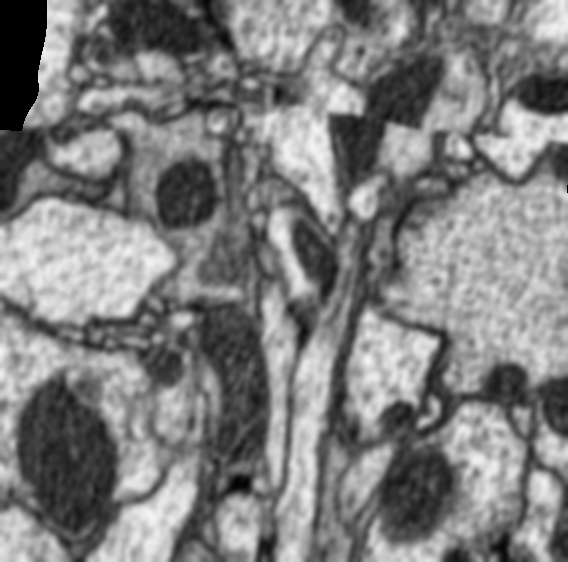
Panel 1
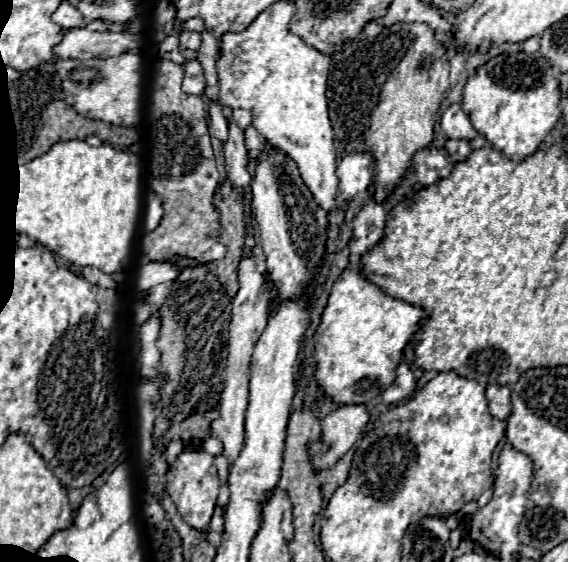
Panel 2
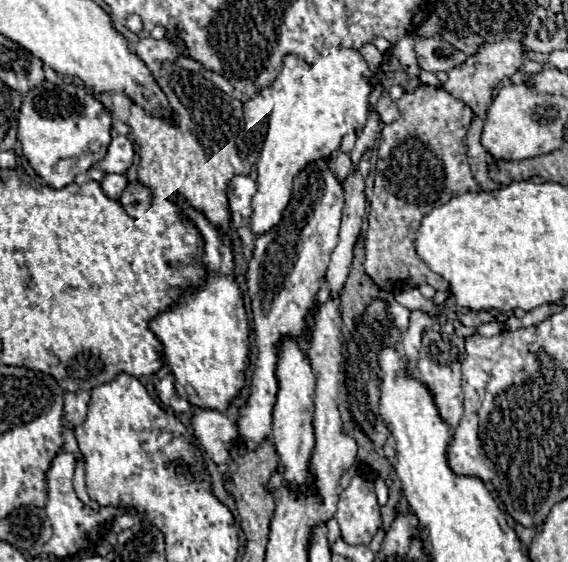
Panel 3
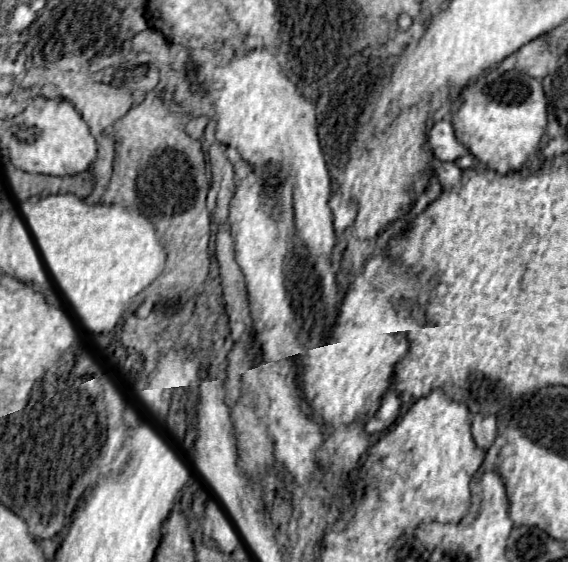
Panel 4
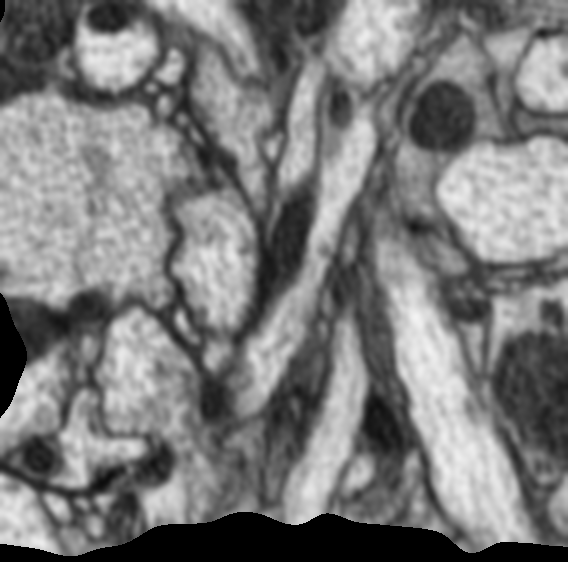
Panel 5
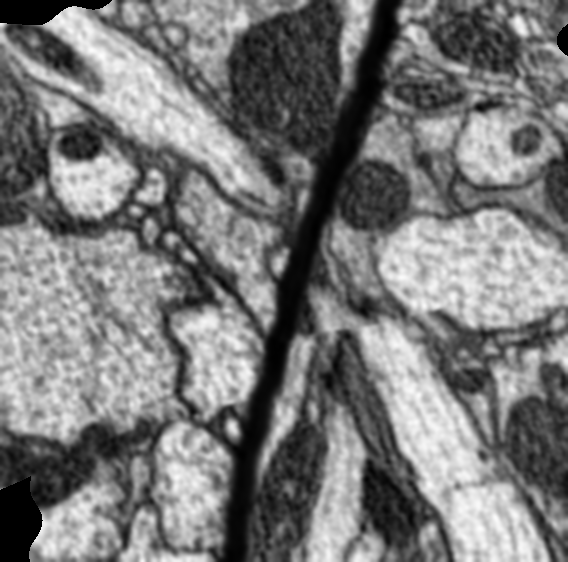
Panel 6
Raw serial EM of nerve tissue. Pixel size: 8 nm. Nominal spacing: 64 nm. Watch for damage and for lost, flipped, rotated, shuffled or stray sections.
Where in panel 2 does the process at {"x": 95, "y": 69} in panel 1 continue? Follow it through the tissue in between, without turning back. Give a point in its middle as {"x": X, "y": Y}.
{"x": 94, "y": 0}

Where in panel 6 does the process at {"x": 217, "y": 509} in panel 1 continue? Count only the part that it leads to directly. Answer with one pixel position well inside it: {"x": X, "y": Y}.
{"x": 364, "y": 558}

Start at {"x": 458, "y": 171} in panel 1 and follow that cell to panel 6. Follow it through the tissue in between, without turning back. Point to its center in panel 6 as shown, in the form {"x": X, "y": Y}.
{"x": 152, "y": 228}

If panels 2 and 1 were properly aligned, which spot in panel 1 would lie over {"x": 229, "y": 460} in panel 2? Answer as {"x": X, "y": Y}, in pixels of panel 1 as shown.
{"x": 272, "y": 498}

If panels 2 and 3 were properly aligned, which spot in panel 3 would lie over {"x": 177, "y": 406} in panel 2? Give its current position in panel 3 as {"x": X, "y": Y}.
{"x": 378, "y": 432}

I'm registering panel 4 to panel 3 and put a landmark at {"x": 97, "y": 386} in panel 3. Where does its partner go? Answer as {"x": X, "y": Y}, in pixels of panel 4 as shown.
{"x": 460, "y": 406}

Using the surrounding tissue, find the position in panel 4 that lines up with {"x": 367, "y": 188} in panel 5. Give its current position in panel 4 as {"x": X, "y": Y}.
{"x": 233, "y": 259}

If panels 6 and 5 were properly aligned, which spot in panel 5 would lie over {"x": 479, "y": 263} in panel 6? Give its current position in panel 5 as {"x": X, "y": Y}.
{"x": 528, "y": 189}

